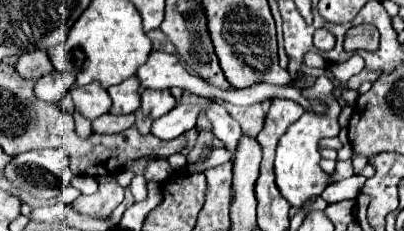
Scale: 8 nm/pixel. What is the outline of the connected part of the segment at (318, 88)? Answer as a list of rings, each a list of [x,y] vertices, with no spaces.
[[[321,75],[315,85],[311,87],[305,87],[303,89],[303,95],[307,99],[317,99],[317,101],[323,101],[327,105],[325,113],[315,113],[315,111],[305,111],[301,115],[301,119],[297,119],[289,129],[287,133],[279,139],[279,145],[277,145],[277,157],[275,157],[275,177],[277,177],[277,187],[281,191],[281,195],[289,201],[291,207],[297,207],[301,209],[311,197],[315,195],[321,195],[325,187],[331,185],[331,175],[325,173],[319,165],[319,161],[323,159],[321,153],[319,153],[319,139],[323,137],[337,137],[341,127],[337,123],[337,117],[339,117],[339,111],[341,111],[341,105],[337,103],[335,95],[335,85],[329,77]]]

